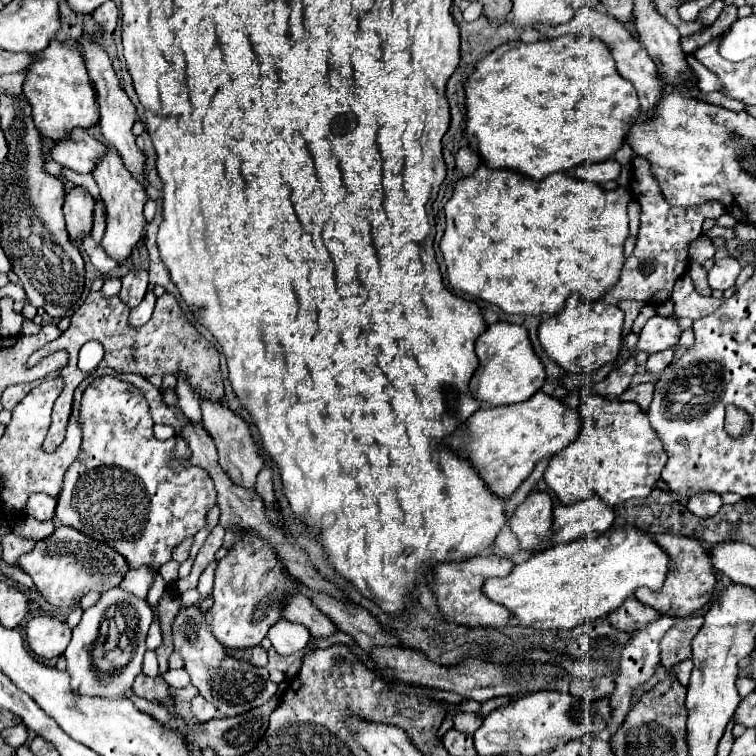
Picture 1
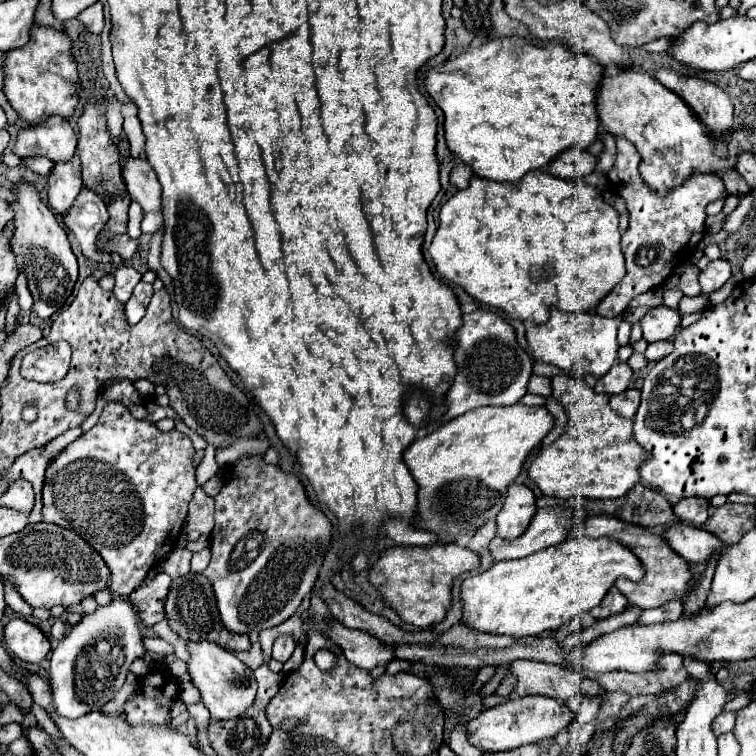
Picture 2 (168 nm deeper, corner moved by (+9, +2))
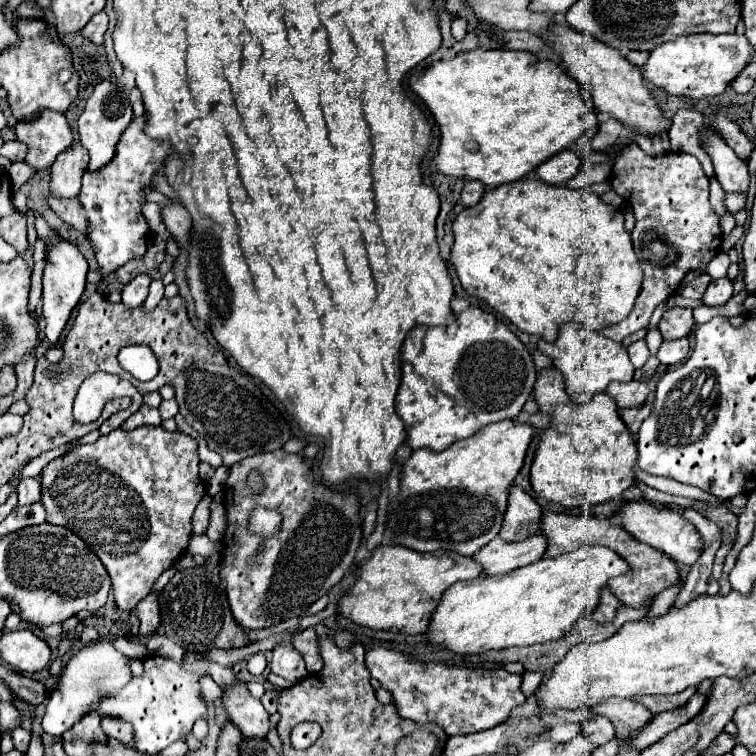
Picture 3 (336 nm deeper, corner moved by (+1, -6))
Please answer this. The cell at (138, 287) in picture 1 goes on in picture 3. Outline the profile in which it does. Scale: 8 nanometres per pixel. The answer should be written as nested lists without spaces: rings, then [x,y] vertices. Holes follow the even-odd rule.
[[[140,274],[134,280],[130,280],[124,290],[122,290],[122,302],[130,308],[138,308],[146,296],[148,296],[148,286],[150,286],[150,276],[148,274]]]

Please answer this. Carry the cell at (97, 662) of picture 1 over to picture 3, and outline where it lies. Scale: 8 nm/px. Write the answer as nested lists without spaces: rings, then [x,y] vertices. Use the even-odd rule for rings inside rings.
[[[100,638],[100,640],[94,640],[86,646],[82,646],[62,668],[58,684],[50,692],[50,698],[46,704],[46,714],[42,718],[44,732],[48,732],[52,736],[62,736],[78,720],[82,720],[90,710],[98,710],[100,700],[104,700],[106,696],[118,694],[132,680],[130,660],[132,658],[118,652],[114,648],[114,644],[110,644],[106,638]]]

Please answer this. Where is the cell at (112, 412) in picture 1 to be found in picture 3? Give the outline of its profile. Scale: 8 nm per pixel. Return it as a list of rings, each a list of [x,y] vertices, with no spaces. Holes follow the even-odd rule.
[[[140,426],[134,430],[116,428],[100,436],[94,444],[76,446],[42,470],[46,522],[70,528],[92,548],[112,578],[112,594],[120,610],[134,610],[152,592],[158,576],[186,552],[194,508],[206,494],[206,484],[198,476],[198,462],[198,446],[192,436],[168,432],[162,426]]]

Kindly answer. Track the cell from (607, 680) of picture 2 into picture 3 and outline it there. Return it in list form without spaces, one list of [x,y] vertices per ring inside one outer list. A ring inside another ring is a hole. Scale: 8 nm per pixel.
[[[686,688],[674,696],[642,696],[642,698],[634,698],[638,704],[646,706],[652,714],[664,712],[664,710],[672,710],[672,708],[680,708],[682,702],[686,702],[686,698],[690,698],[696,692],[696,688]]]

